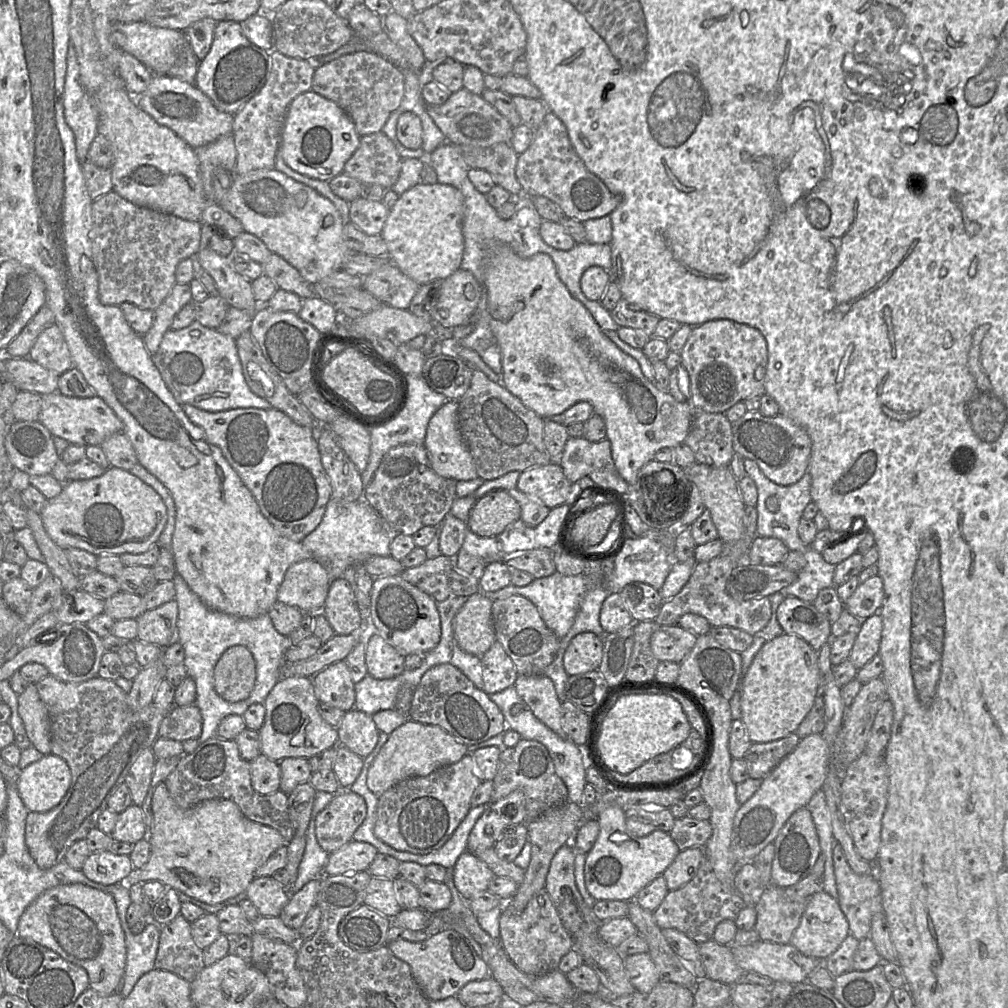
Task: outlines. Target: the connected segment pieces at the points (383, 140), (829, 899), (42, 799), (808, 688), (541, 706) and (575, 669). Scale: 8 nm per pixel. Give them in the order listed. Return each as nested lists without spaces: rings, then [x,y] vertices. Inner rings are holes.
[[[379,131],[360,137],[357,149],[344,165],[343,173],[362,185],[377,184],[391,189],[399,177],[401,160],[392,140]]]
[[[819,891],[807,899],[805,910],[793,932],[790,944],[808,957],[824,960],[838,949],[848,935],[848,921],[838,900],[825,891]]]
[[[48,754],[19,771],[16,788],[30,812],[47,812],[61,802],[70,783],[67,763],[59,756]]]
[[[786,633],[768,639],[736,688],[742,689],[741,720],[752,743],[775,741],[795,733],[816,696],[822,695],[819,678],[818,652],[804,639]]]
[[[518,675],[513,687],[536,718],[563,740],[570,740],[563,728],[561,702],[550,678],[545,675]]]
[[[593,632],[579,633],[571,639],[564,652],[564,670],[568,676],[598,670],[602,654],[603,638]]]

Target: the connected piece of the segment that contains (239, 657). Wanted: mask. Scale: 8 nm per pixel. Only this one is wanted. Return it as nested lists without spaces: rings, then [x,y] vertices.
[[[243,646],[228,648],[214,668],[214,687],[228,702],[245,700],[251,694],[256,680],[256,663]]]

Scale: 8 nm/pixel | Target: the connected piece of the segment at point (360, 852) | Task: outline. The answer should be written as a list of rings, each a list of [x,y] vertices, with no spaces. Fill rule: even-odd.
[[[352,839],[340,849],[329,854],[324,874],[350,874],[367,870],[377,853],[377,849],[371,844]]]

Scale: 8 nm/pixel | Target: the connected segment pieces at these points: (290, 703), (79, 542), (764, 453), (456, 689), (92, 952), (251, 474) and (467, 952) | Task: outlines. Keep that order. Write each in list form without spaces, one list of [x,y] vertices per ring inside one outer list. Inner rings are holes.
[[[281,678],[267,696],[263,705],[265,720],[258,731],[261,754],[280,762],[284,758],[310,757],[338,745],[337,728],[332,727],[318,711],[319,701],[315,695],[312,678]]]
[[[109,467],[99,477],[64,484],[59,495],[47,500],[40,517],[48,536],[64,550],[77,548],[96,556],[120,556],[141,554],[157,545],[167,522],[167,509],[160,495],[137,476],[122,468]]]
[[[747,411],[732,424],[734,452],[757,463],[764,475],[774,483],[789,486],[808,472],[812,442],[807,431],[790,418],[779,413],[774,417],[757,411]]]
[[[449,663],[436,665],[423,675],[413,693],[409,719],[439,726],[466,746],[486,741],[507,729],[502,712],[489,695]]]
[[[81,883],[62,884],[44,891],[23,912],[17,935],[30,938],[84,968],[89,987],[101,995],[119,992],[126,968],[125,933],[114,897]]]
[[[189,404],[182,405],[182,408],[187,417],[204,431],[207,440],[220,448],[252,493],[262,514],[280,535],[302,542],[318,527],[331,499],[332,488],[322,466],[315,429],[298,425],[275,408],[236,408],[218,412],[208,412]]]
[[[444,928],[422,941],[399,938],[389,942],[387,947],[410,966],[415,981],[429,1000],[456,996],[468,982],[490,975],[488,964],[476,953],[469,938],[453,928]]]

